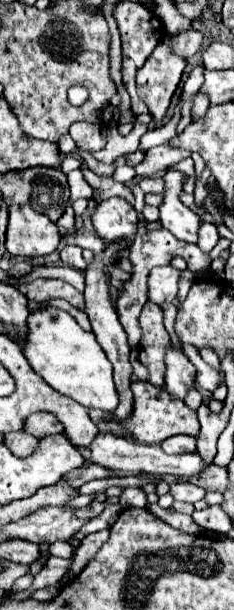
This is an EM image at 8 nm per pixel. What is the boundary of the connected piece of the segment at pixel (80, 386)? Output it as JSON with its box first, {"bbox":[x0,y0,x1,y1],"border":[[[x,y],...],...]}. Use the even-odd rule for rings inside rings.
{"bbox":[24,307,118,411],"border":[[[42,307],[34,311],[28,317],[26,341],[24,355],[28,363],[52,389],[90,409],[112,411],[118,405],[118,393],[112,381],[112,363],[104,355],[96,337],[84,331],[70,313],[58,307]]]}

